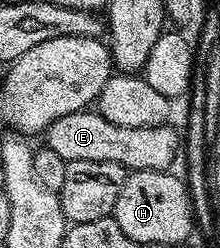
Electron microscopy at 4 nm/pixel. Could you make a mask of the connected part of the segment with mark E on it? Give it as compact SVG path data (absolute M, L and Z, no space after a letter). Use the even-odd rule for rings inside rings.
M88 109L59 117L45 132L46 146L68 163L73 161L113 161L133 171L165 171L172 165L175 154L181 151L181 135L171 128L138 127L129 129L125 125L113 125L105 121L98 110Z

